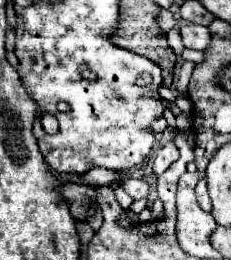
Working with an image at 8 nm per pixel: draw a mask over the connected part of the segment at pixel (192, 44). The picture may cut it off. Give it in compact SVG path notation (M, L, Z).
M184 25L180 29L180 33L182 33L182 43L188 49L204 51L210 45L210 39L212 39L210 29L204 27L204 25Z

